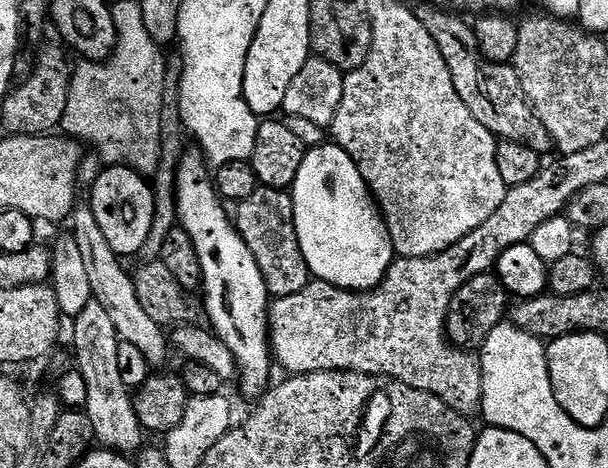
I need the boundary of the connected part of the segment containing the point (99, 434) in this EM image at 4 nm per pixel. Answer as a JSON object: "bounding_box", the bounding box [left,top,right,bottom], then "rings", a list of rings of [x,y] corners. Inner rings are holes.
{"bounding_box":[73,301,145,452],"rings":[[[92,301],[85,305],[81,309],[81,313],[73,319],[73,325],[75,325],[75,355],[79,358],[77,370],[81,377],[85,379],[85,388],[88,390],[85,412],[93,423],[95,443],[102,445],[108,451],[138,452],[144,446],[145,432],[135,412],[135,401],[132,392],[125,385],[125,381],[121,381],[121,372],[117,369],[117,349],[121,340],[117,329],[113,329],[113,321],[109,318],[109,313],[105,313],[105,309],[100,303]]]}

